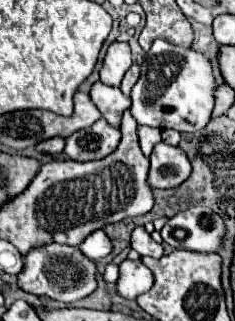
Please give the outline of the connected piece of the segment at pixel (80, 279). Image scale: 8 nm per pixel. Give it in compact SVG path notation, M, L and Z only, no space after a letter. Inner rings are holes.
M46 245L40 249L32 249L26 255L24 269L18 273L18 285L32 295L46 295L56 301L72 303L86 295L90 295L96 289L96 263L88 261L78 247L68 245Z

